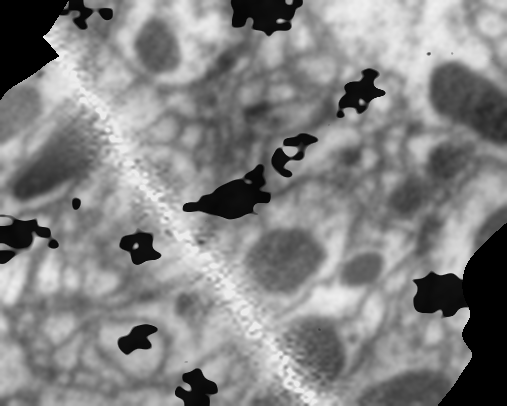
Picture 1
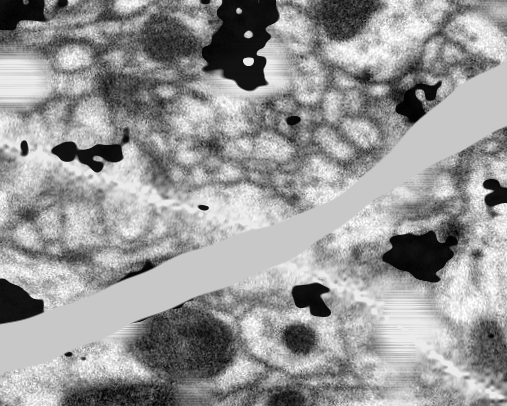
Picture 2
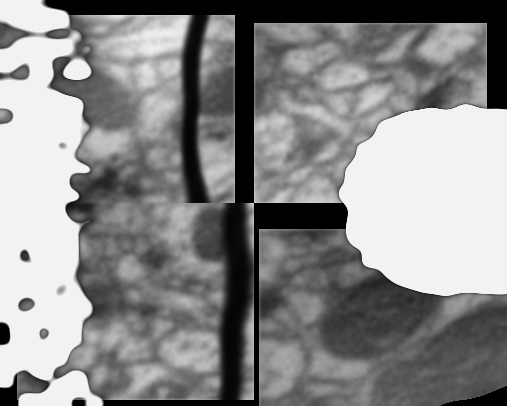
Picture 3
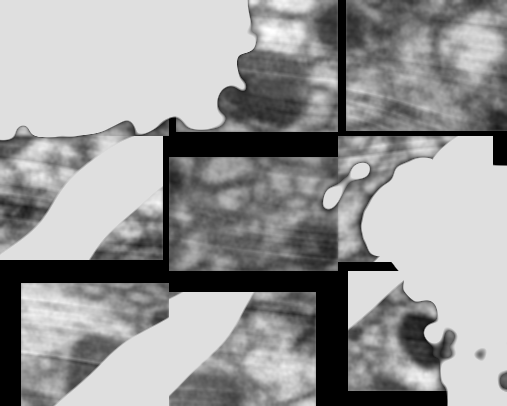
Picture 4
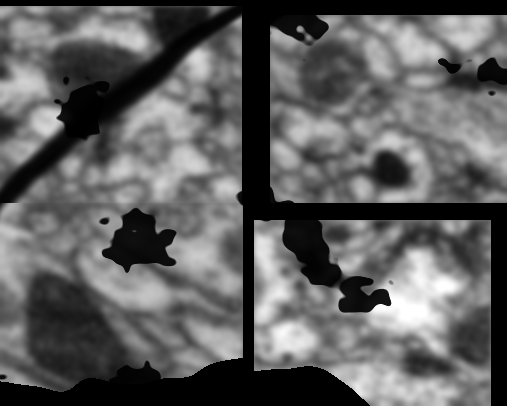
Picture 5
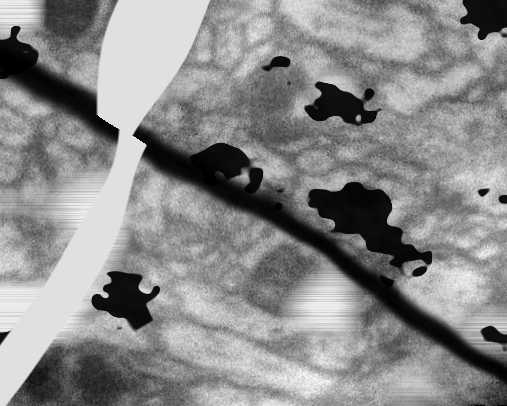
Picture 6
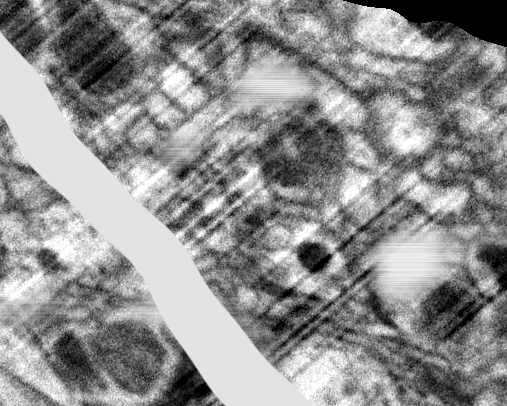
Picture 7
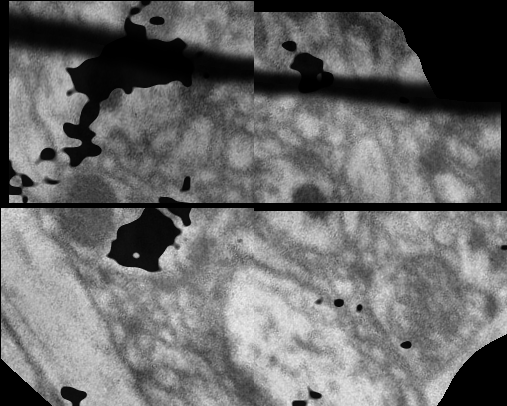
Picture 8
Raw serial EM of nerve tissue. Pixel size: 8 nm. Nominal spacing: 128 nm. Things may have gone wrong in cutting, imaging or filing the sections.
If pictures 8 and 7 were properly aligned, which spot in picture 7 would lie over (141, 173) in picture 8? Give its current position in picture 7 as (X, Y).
(105, 311)

